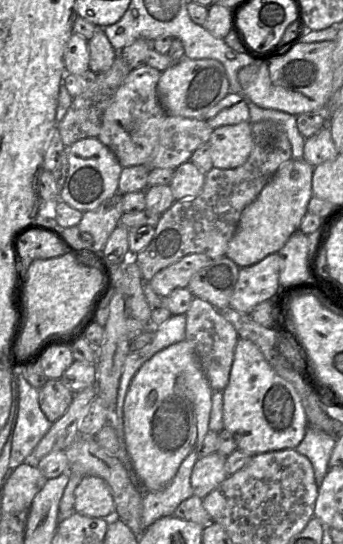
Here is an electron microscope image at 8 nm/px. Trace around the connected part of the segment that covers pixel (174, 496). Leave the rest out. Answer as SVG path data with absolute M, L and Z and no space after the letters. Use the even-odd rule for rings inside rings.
M196 451L190 452L180 464L177 473L167 486L159 491L146 491L142 501L142 522L147 528L156 520L173 516L177 506L194 495L191 474L198 459Z

